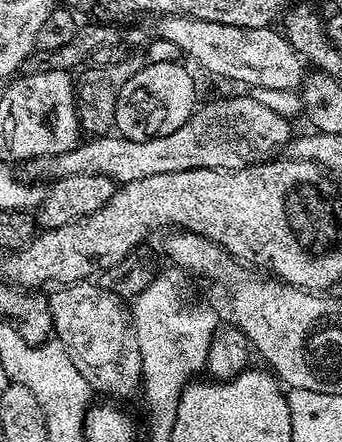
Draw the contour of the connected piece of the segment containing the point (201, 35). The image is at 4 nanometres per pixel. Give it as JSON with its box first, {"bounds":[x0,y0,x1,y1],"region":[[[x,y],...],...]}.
{"bounds":[154,16,305,90],"region":[[[161,16],[154,24],[156,37],[168,39],[175,50],[180,53],[183,51],[189,59],[196,60],[205,71],[212,72],[215,76],[248,84],[248,89],[251,90],[295,90],[302,85],[305,61],[293,50],[286,35],[274,27],[225,26],[221,22],[205,22],[188,16]]]}

